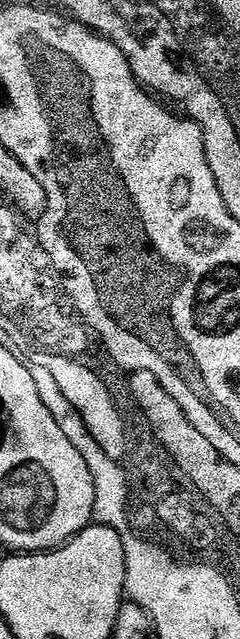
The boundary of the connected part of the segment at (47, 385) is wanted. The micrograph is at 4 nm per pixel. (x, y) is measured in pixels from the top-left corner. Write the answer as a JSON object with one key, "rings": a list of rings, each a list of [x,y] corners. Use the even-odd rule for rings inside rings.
{"rings":[[[23,356],[22,361],[25,370],[29,370],[29,374],[33,374],[33,382],[37,382],[37,394],[41,394],[41,402],[45,402],[45,407],[49,409],[49,414],[53,414],[57,426],[61,426],[65,438],[69,438],[69,442],[73,442],[73,446],[77,446],[77,454],[81,454],[81,458],[85,458],[85,466],[89,466],[89,474],[93,478],[95,487],[94,519],[107,528],[120,532],[123,528],[121,521],[125,518],[121,514],[119,496],[129,487],[127,475],[123,472],[120,461],[109,458],[109,454],[105,454],[105,450],[101,450],[101,446],[97,446],[97,438],[93,438],[93,434],[89,434],[89,426],[85,426],[81,414],[77,414],[73,402],[69,402],[69,398],[65,398],[65,394],[61,394],[61,386],[57,386],[57,381],[53,378],[53,374],[49,374],[47,367],[44,364],[33,362],[33,358],[28,356]]]}

